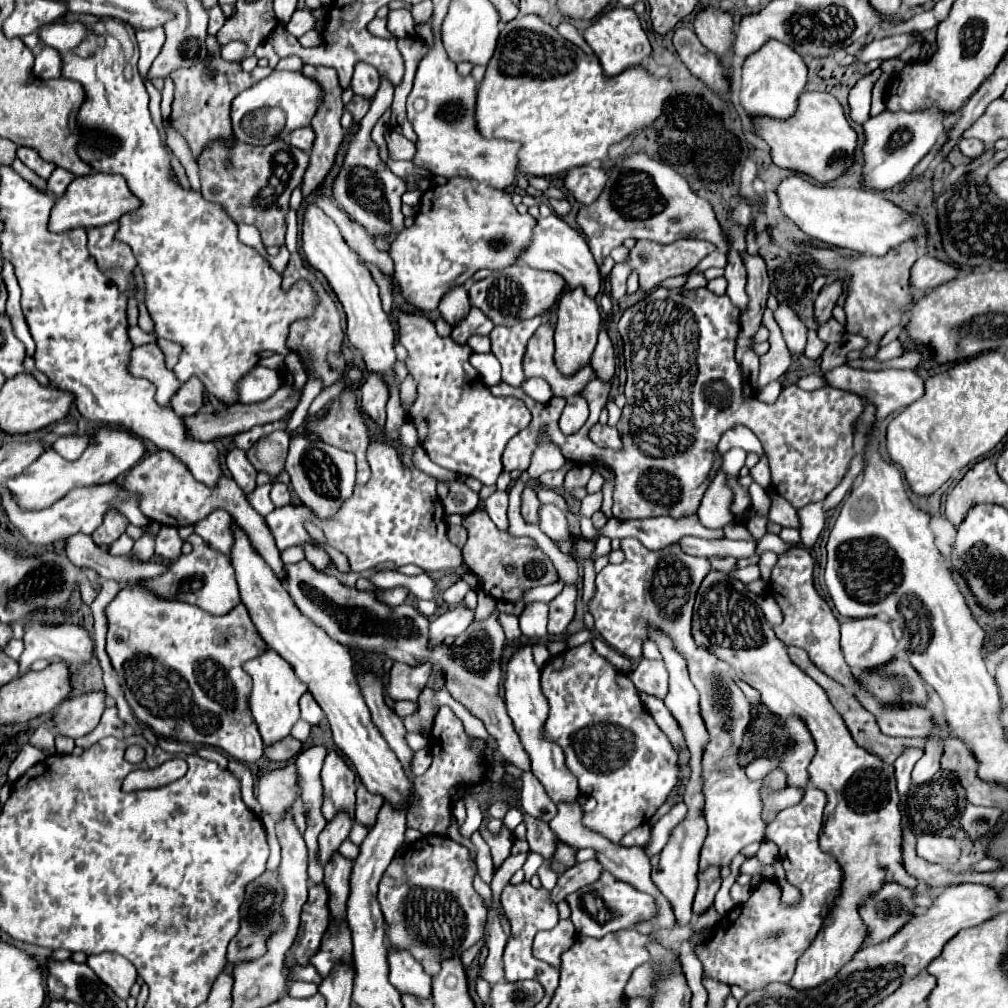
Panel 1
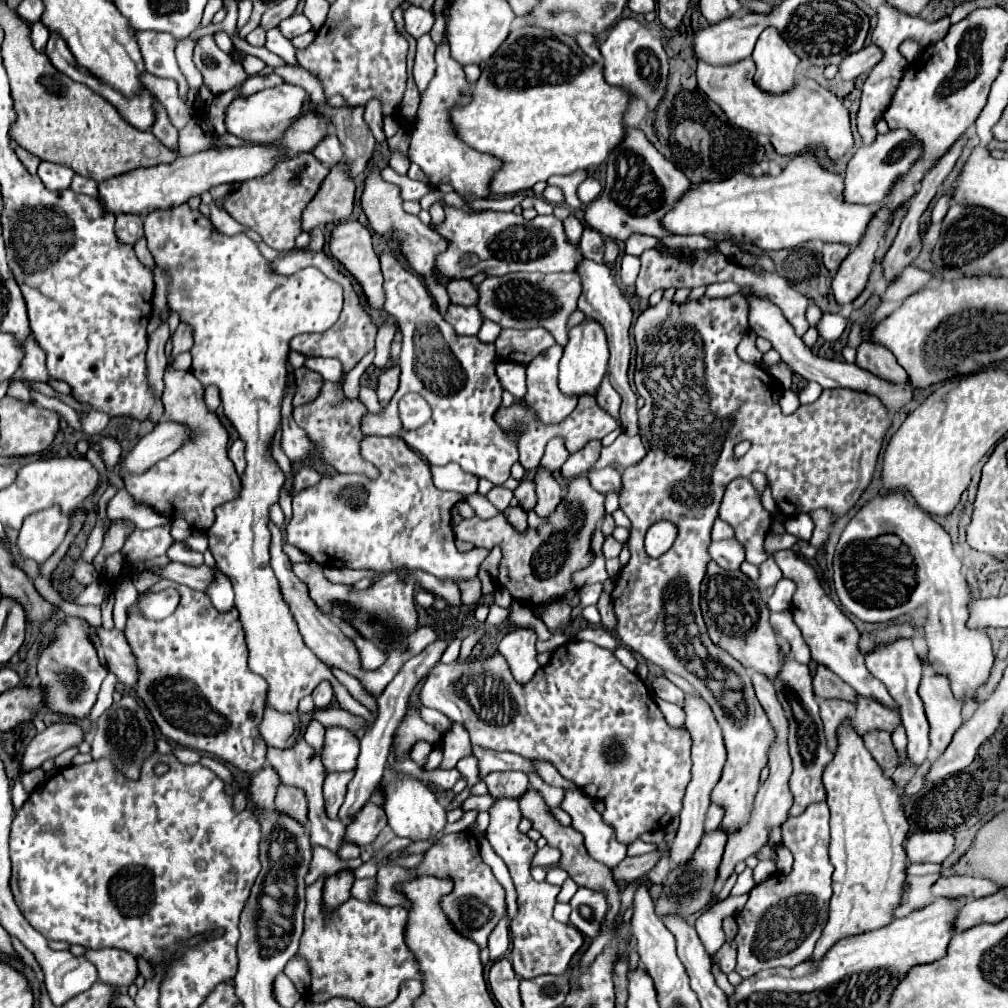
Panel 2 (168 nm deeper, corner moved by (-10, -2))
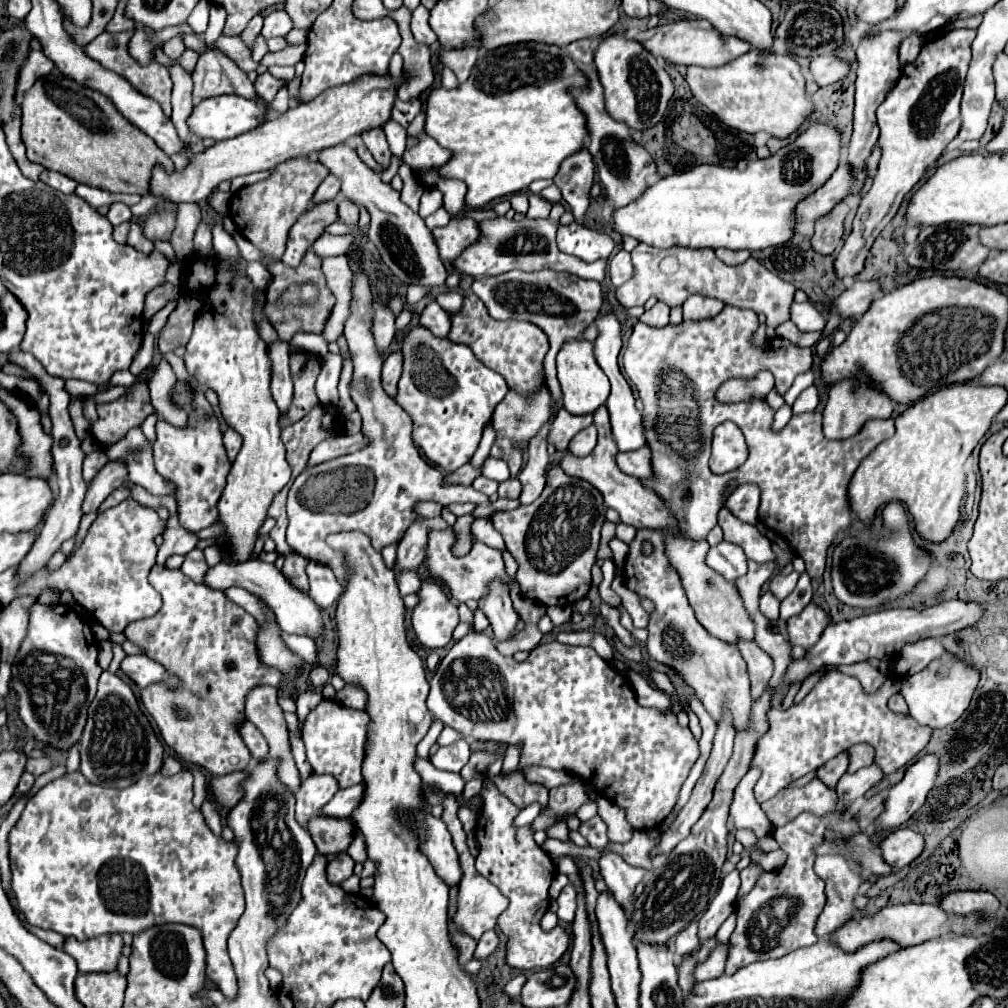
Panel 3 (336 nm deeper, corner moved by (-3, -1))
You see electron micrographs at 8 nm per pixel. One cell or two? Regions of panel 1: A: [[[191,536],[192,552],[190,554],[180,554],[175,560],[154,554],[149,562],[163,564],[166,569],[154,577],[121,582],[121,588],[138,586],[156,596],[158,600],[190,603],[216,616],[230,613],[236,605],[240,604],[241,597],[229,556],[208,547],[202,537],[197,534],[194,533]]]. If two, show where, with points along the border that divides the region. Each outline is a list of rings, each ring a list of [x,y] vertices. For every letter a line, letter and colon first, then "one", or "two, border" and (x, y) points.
A: one

